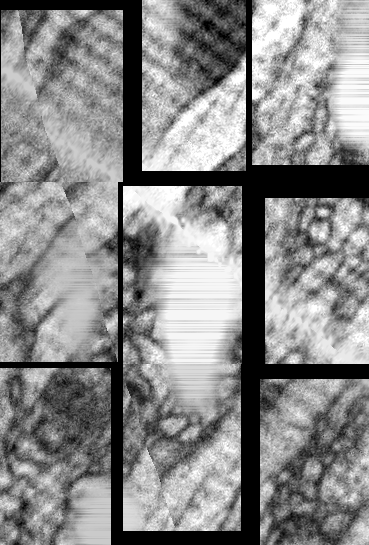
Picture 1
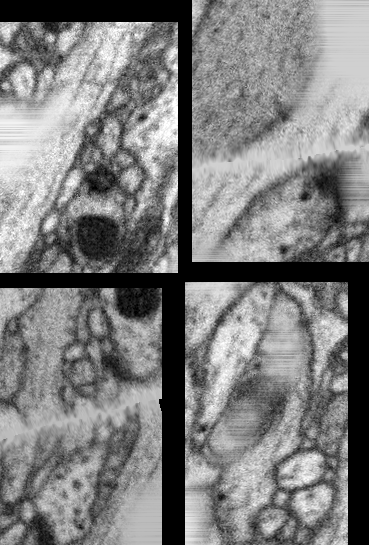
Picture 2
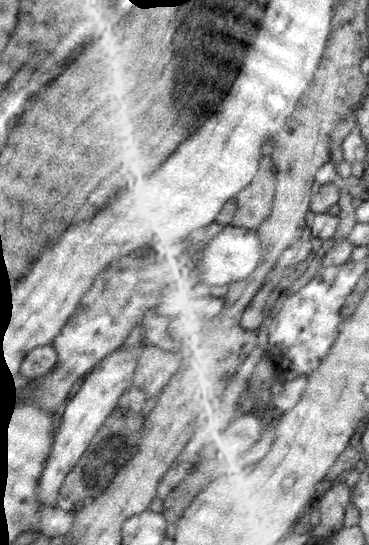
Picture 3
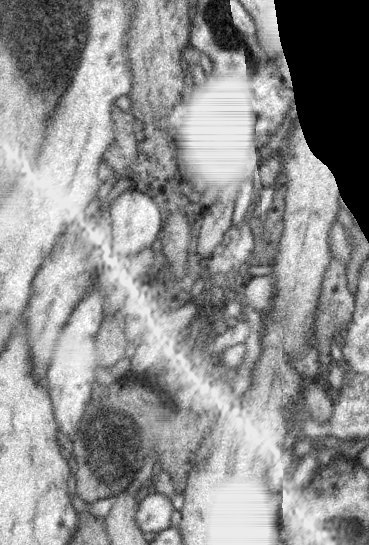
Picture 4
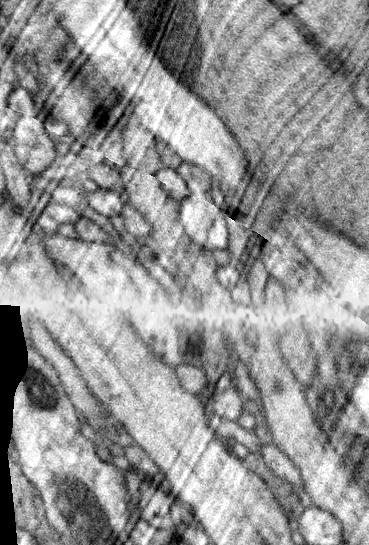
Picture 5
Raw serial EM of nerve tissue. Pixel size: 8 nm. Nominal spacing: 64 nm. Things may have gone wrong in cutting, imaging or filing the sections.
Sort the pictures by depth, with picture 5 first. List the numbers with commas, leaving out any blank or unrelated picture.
5, 3, 2, 1, 4

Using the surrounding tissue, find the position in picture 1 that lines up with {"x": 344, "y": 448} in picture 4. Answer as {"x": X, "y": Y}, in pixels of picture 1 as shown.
{"x": 318, "y": 505}

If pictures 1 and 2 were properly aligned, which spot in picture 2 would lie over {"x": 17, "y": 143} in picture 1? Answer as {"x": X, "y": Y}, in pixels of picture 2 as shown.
{"x": 227, "y": 94}

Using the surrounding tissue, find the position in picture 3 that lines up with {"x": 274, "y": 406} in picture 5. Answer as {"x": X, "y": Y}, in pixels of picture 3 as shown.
{"x": 191, "y": 417}

